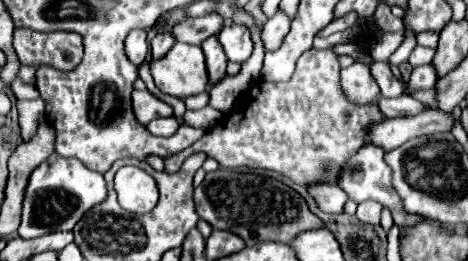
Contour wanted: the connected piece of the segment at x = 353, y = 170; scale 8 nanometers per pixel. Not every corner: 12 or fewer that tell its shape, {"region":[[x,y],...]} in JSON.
{"region":[[362,146],[342,168],[338,186],[354,202],[388,206],[400,230],[408,214],[392,188],[384,150]]}

